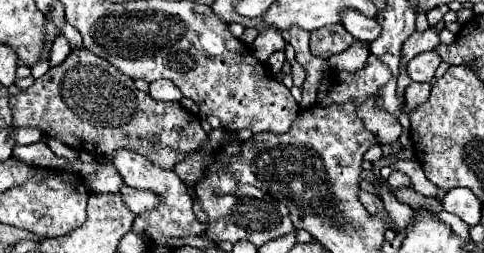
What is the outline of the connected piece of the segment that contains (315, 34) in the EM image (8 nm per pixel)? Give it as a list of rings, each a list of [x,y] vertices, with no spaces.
[[[341,24],[325,26],[311,32],[311,54],[327,60],[333,54],[347,50],[353,42],[355,38],[351,38],[351,34]]]

